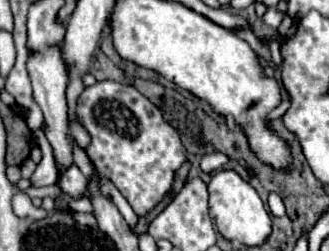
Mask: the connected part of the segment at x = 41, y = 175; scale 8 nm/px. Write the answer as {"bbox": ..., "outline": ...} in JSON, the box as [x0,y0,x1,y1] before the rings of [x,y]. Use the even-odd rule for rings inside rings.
{"bbox":[31,129,57,187],"outline":[[[37,129],[33,133],[33,137],[43,151],[43,161],[37,165],[35,173],[31,175],[31,185],[33,187],[55,185],[57,183],[57,167],[55,167],[55,159],[53,159],[53,149],[51,149],[51,145],[49,145],[49,141],[41,129]]]}

